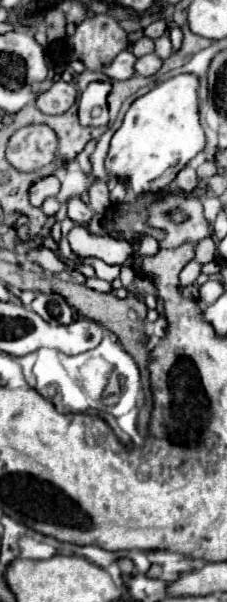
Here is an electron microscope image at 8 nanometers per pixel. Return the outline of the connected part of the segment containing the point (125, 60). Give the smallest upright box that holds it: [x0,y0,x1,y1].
[102,49,136,79]

